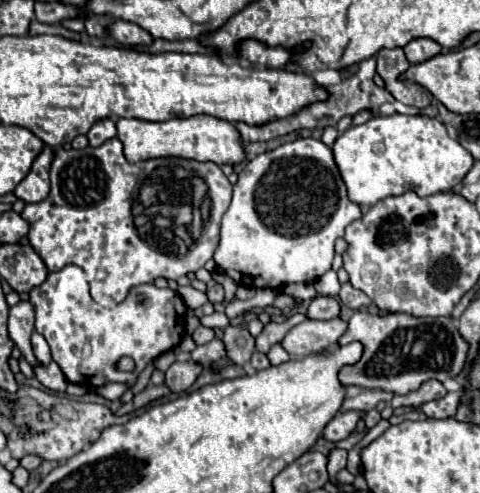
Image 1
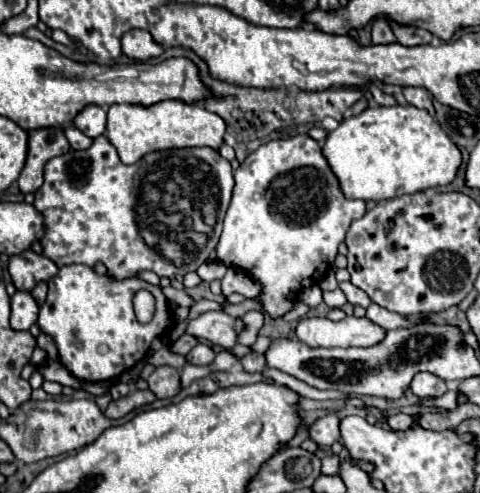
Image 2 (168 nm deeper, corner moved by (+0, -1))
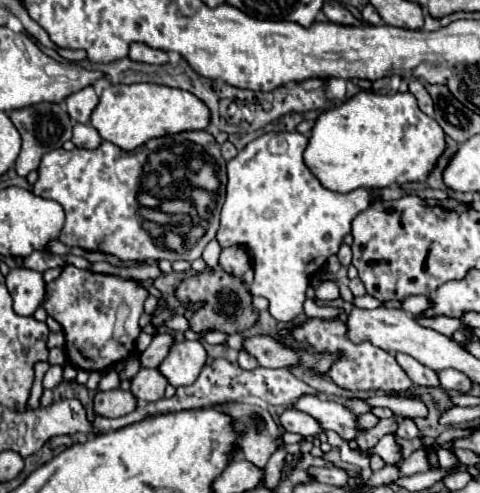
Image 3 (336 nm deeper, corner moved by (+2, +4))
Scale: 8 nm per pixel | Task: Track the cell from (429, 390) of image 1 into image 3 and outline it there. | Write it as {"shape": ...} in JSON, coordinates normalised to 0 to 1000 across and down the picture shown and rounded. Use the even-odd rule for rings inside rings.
{"shape":[[[827,716],[827,736],[840,744],[840,753],[852,761],[852,769],[873,785],[915,785],[915,765],[894,744],[881,744],[869,728],[856,728],[852,720]]]}

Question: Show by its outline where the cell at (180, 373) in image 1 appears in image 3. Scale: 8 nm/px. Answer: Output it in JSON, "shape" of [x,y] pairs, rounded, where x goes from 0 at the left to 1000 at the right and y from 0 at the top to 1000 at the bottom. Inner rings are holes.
{"shape":[[[319,744],[319,748],[294,748],[273,769],[273,797],[294,817],[310,817],[310,813],[335,809],[344,801],[344,785],[348,785],[348,769],[340,765],[340,757],[327,744]]]}

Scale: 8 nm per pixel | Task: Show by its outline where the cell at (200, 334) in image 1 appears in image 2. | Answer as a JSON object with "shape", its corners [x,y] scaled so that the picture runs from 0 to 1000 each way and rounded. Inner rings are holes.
{"shape":[[[381,677],[373,690],[365,690],[365,694],[352,698],[352,710],[365,714],[365,718],[385,722],[385,718],[398,714],[398,706],[402,706],[406,698],[410,698],[410,686],[402,686],[398,677]]]}

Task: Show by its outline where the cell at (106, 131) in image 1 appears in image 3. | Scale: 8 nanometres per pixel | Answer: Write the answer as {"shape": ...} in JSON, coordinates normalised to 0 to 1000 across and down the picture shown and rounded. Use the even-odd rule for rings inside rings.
{"shape":[[[177,176],[173,185],[160,185],[160,189],[144,193],[140,205],[135,205],[144,237],[160,249],[185,249],[190,229],[198,225],[202,209],[206,209],[206,197],[198,193],[194,176]]]}

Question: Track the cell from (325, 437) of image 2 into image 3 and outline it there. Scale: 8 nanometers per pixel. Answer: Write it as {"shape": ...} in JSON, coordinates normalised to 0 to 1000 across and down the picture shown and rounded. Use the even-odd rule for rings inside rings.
{"shape":[[[594,830],[585,842],[585,866],[602,878],[619,878],[627,886],[660,886],[673,878],[673,866],[665,862],[665,854],[631,834],[619,830]]]}

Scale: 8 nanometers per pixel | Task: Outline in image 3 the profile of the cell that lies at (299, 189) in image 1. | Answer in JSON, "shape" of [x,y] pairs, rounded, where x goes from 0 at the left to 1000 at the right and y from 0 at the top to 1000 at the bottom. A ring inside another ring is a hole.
{"shape":[[[623,266],[590,270],[590,278],[577,278],[577,270],[552,270],[523,286],[510,302],[498,306],[490,323],[473,331],[473,404],[460,424],[460,460],[452,473],[452,489],[465,505],[506,497],[523,513],[531,570],[519,582],[519,594],[552,602],[560,611],[565,643],[581,655],[606,655],[623,635],[631,635],[635,590],[644,582],[648,562],[673,546],[690,517],[702,517],[715,481],[731,469],[735,440],[769,420],[765,383],[744,383],[710,396],[690,383],[677,383],[665,371],[665,363],[644,347],[631,327],[631,306],[640,302],[640,290],[644,282]],[[565,282],[581,282],[594,302],[581,310],[565,310]]]}

